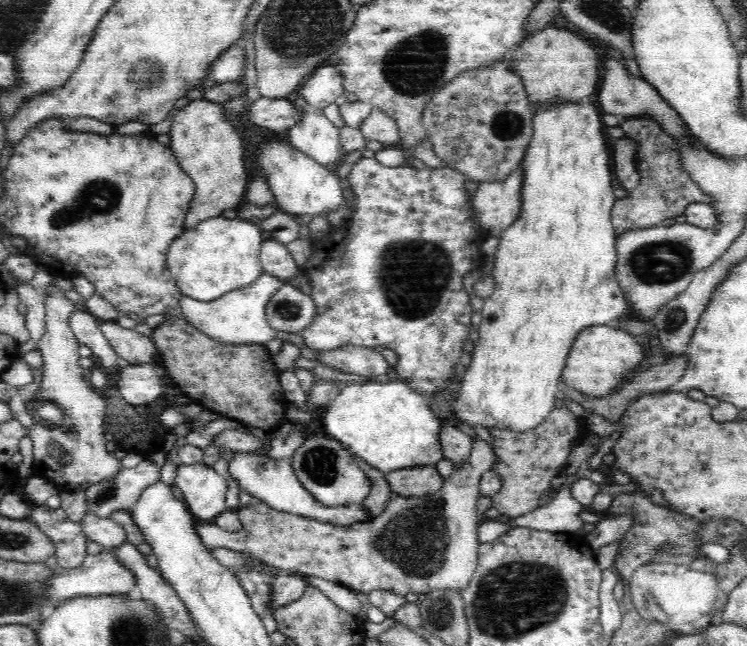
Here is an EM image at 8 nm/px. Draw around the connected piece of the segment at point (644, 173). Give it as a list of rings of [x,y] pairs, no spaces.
[[[626,117],[626,121],[620,127],[624,136],[637,142],[636,166],[641,182],[626,199],[620,199],[615,210],[611,212],[617,237],[632,230],[660,225],[667,219],[684,216],[685,209],[692,202],[700,201],[709,206],[712,204],[712,199],[700,190],[698,184],[694,183],[684,170],[675,138],[662,131],[656,121],[650,118]]]

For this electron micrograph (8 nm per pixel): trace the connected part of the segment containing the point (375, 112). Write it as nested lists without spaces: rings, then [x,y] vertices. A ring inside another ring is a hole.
[[[373,107],[372,112],[361,122],[360,128],[366,140],[373,146],[390,146],[399,140],[398,125],[382,109]]]

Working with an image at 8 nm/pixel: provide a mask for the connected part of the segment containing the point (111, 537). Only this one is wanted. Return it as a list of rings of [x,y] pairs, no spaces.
[[[86,510],[86,516],[78,524],[87,536],[105,549],[120,548],[127,542],[126,531],[111,517],[102,518]]]

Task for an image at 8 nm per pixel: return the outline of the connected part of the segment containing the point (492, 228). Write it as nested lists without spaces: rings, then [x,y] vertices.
[[[520,165],[509,174],[505,181],[497,184],[486,182],[476,190],[473,198],[473,210],[486,235],[500,238],[503,231],[518,220],[522,212],[522,183],[523,166]]]

